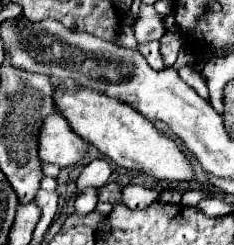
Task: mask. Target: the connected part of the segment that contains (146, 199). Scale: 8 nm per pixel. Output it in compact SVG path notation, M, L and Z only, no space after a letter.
M127 186L123 188L121 192L121 202L129 208L145 208L153 202L159 200L159 194L155 190L149 190L149 188L143 188L143 186Z

